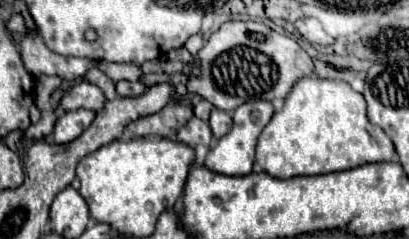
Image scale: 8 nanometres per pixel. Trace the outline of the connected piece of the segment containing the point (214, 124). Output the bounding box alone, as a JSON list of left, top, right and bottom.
[210,108,232,138]

